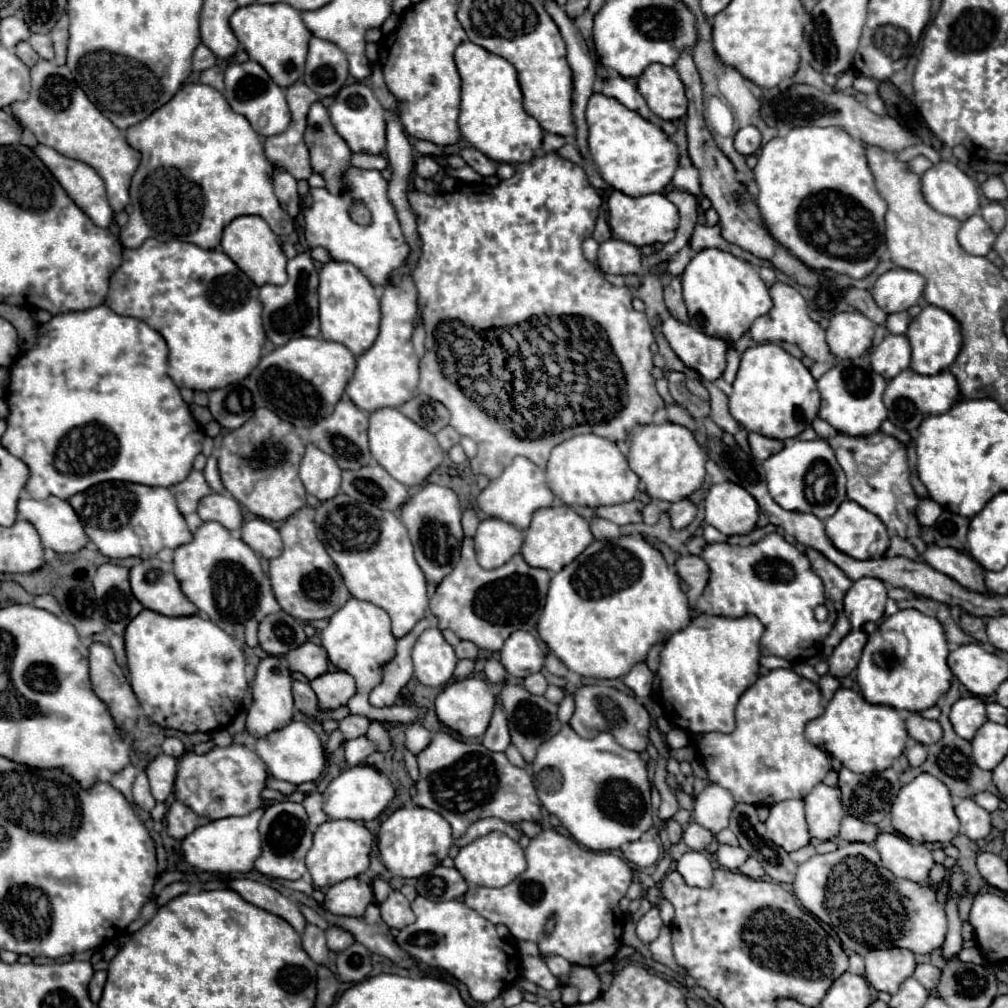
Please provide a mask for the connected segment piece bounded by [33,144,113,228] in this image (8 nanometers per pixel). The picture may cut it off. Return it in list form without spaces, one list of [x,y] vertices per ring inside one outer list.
[[[37,144],[33,148],[33,152],[41,158],[41,162],[45,162],[45,166],[49,166],[51,174],[57,178],[57,182],[61,182],[63,190],[69,194],[69,198],[73,198],[73,202],[101,228],[107,228],[111,224],[111,218],[113,218],[113,210],[105,198],[105,184],[101,180],[101,176],[85,162],[79,162],[79,160],[71,160],[63,154],[59,154],[57,150],[49,148],[49,146],[43,146],[43,144]]]

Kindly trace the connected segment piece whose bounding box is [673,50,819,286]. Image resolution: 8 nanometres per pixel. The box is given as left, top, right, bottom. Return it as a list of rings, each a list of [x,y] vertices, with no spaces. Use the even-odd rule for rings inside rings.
[[[683,50],[673,68],[679,72],[679,78],[685,84],[685,96],[689,100],[689,108],[687,108],[689,156],[691,156],[691,162],[701,172],[701,192],[711,200],[713,208],[719,214],[719,224],[721,224],[723,238],[733,242],[733,244],[737,244],[737,246],[741,246],[743,250],[749,250],[751,254],[755,254],[759,258],[765,258],[765,260],[773,262],[775,268],[783,270],[785,274],[795,278],[799,284],[813,286],[813,282],[817,282],[819,276],[813,270],[809,270],[809,266],[801,266],[801,262],[797,262],[797,258],[793,258],[783,246],[777,246],[777,242],[773,242],[773,238],[769,238],[769,232],[765,230],[765,224],[761,222],[761,216],[759,216],[759,210],[757,210],[757,202],[747,192],[747,186],[741,184],[735,178],[735,170],[733,170],[733,164],[729,162],[729,158],[725,158],[725,154],[721,154],[721,150],[717,150],[717,144],[715,144],[715,140],[713,140],[713,136],[711,136],[711,132],[709,132],[709,128],[705,126],[705,120],[703,120],[701,76],[699,76],[699,72],[695,68],[691,52]]]

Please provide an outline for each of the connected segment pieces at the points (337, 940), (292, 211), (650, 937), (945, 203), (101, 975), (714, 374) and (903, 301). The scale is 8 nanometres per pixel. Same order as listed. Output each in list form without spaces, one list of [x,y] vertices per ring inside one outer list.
[[[329,926],[325,930],[325,936],[327,936],[327,946],[333,952],[341,952],[341,950],[345,950],[345,946],[351,946],[355,942],[355,938],[341,926]]]
[[[277,168],[273,174],[273,186],[275,186],[275,196],[279,198],[281,208],[291,218],[295,218],[301,210],[301,198],[297,194],[297,180],[291,174],[287,174],[285,170]]]
[[[653,906],[639,922],[637,922],[637,936],[641,942],[649,944],[659,936],[659,930],[663,928],[663,920],[659,916],[659,908]]]
[[[939,162],[921,176],[925,200],[941,214],[961,222],[977,214],[981,198],[979,186],[953,162]]]
[[[95,972],[95,976],[91,978],[91,998],[97,1002],[97,998],[101,996],[101,990],[103,990],[103,984],[105,984],[105,972]]]
[[[677,318],[663,322],[663,334],[685,366],[697,370],[705,380],[721,378],[727,366],[725,354],[731,342],[693,330],[689,324],[679,322]]]
[[[889,270],[881,274],[873,286],[873,300],[887,314],[901,312],[917,304],[923,296],[925,280],[911,270]]]

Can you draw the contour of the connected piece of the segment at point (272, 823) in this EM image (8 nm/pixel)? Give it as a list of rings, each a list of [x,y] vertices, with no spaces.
[[[277,802],[265,808],[265,814],[259,822],[259,832],[263,840],[263,852],[255,862],[255,868],[271,878],[285,878],[285,880],[299,880],[305,876],[305,854],[311,848],[313,832],[307,828],[309,818],[301,804],[295,802]]]

